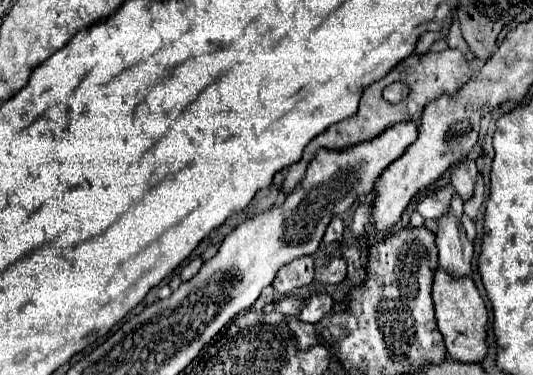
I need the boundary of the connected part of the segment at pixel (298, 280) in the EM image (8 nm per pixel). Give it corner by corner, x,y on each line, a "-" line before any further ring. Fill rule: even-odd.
301,256
293,260
289,266
283,266
277,272
277,278
273,280
273,288
277,294
287,296
295,288
311,284
315,278
315,268
313,268
313,258
311,256

